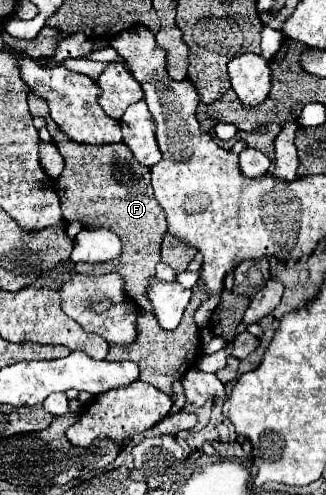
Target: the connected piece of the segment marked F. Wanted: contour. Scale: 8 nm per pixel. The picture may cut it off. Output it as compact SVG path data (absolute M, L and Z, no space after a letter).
M29 92L27 102L33 117L45 119L49 134L53 136L59 152L65 158L65 170L57 178L57 186L63 192L61 196L63 218L67 222L81 222L83 228L89 228L89 230L107 228L115 232L123 242L123 254L117 260L99 262L99 264L81 262L81 264L75 264L75 272L81 272L87 276L103 276L109 272L117 272L125 280L123 284L125 294L131 296L139 308L147 308L151 312L153 306L147 300L145 292L147 292L149 278L155 276L155 266L161 262L161 242L167 232L167 220L165 220L163 208L159 206L153 194L149 168L139 164L123 142L91 146L91 144L75 144L67 140L59 132L59 126L53 124L44 99Z

